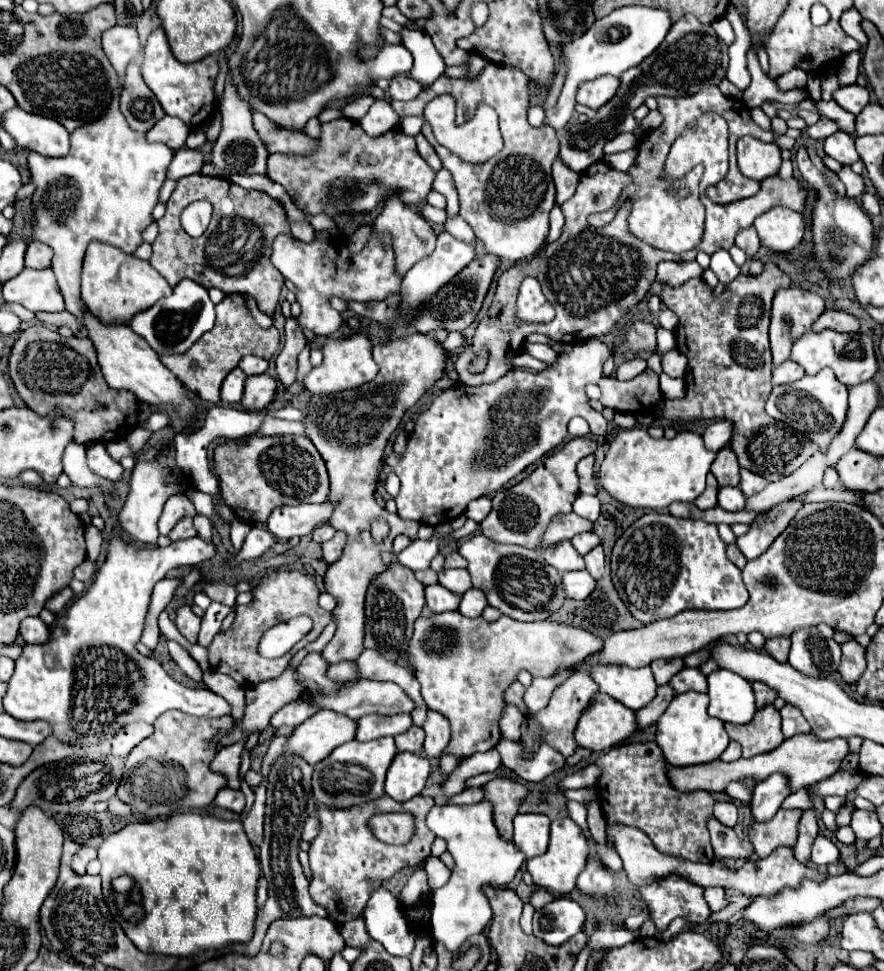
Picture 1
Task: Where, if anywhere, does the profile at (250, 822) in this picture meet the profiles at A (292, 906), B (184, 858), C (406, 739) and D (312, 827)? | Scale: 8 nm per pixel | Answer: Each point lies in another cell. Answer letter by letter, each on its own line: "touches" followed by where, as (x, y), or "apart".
A: touches (263, 817)
B: touches (246, 835)
C: apart
D: apart

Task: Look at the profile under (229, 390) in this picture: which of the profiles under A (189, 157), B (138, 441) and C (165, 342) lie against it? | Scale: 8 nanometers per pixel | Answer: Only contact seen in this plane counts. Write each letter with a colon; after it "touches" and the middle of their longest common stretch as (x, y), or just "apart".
A: apart
B: apart
C: apart

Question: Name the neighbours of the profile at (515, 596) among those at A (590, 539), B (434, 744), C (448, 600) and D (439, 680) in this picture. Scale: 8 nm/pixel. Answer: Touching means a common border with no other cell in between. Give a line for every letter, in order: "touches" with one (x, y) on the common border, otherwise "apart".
A: apart
B: apart
C: apart
D: touches (523, 621)

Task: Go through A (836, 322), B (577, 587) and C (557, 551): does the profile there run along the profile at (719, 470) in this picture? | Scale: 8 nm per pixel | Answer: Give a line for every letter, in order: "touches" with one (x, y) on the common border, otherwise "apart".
A: apart
B: apart
C: apart

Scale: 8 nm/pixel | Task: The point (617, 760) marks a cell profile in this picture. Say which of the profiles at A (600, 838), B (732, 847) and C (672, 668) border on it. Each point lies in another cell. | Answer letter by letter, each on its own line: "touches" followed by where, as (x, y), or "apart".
A: touches (601, 809)
B: touches (709, 836)
C: apart

